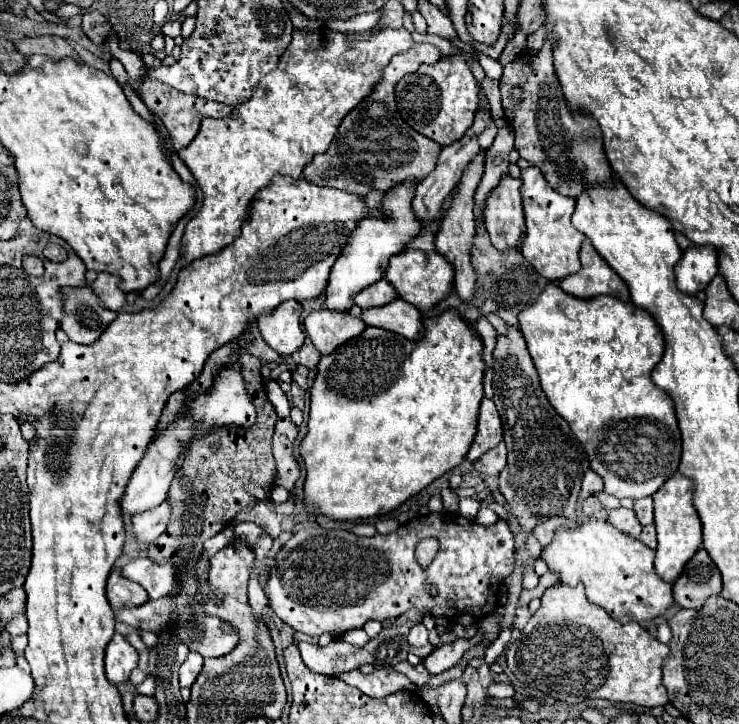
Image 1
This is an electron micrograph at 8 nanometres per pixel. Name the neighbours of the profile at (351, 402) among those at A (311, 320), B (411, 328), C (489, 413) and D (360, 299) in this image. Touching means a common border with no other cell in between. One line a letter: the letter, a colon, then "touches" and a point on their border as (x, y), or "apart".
A: touches (344, 342)
B: touches (401, 334)
C: touches (476, 428)
D: apart

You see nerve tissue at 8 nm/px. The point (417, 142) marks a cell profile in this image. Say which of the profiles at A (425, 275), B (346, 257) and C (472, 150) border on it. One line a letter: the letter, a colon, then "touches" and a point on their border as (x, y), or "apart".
A: apart
B: touches (401, 182)
C: touches (434, 167)

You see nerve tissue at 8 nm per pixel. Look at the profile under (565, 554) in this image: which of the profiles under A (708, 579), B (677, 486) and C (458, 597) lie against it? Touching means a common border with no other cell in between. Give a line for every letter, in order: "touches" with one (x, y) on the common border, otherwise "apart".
A: touches (673, 594)
B: touches (656, 571)
C: apart

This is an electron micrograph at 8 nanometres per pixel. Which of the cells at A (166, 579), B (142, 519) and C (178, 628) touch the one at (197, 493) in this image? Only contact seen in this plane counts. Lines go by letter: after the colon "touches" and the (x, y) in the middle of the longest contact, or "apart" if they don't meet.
A: touches (173, 565)
B: touches (168, 521)
C: touches (185, 593)

